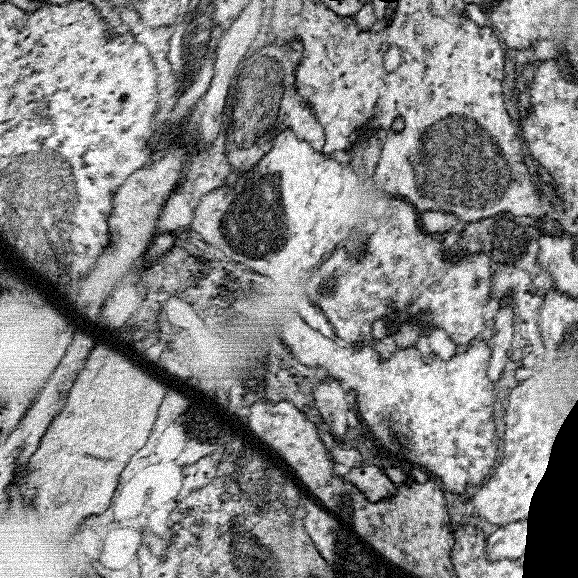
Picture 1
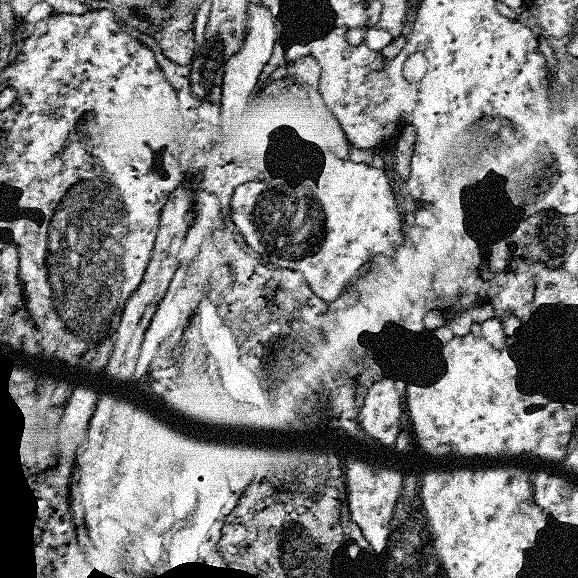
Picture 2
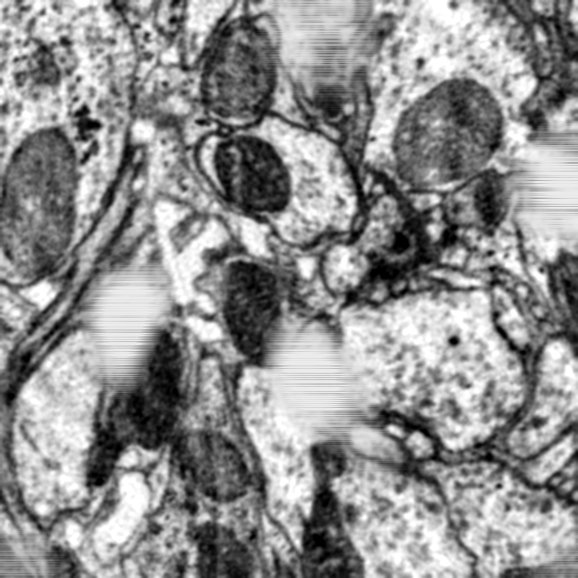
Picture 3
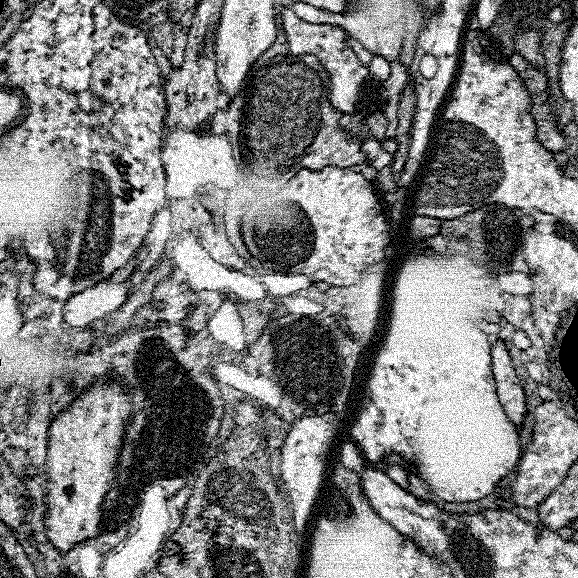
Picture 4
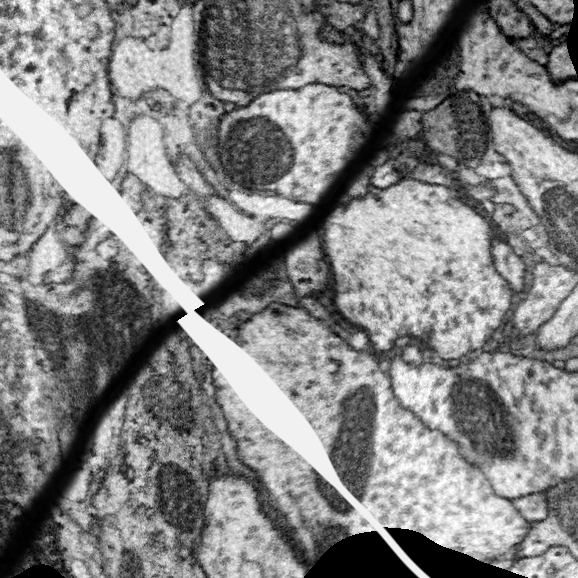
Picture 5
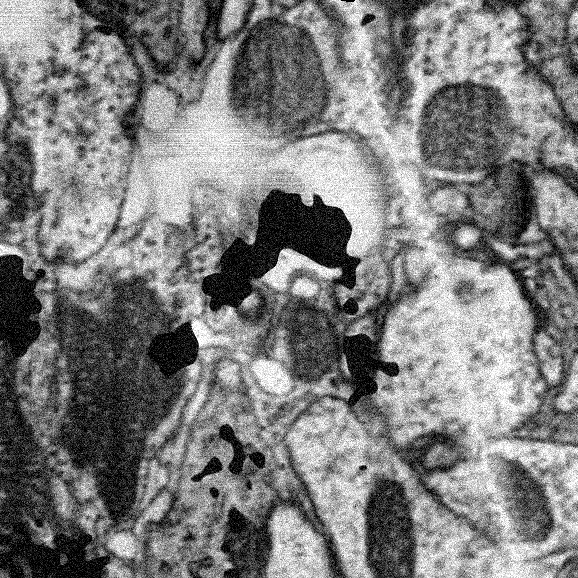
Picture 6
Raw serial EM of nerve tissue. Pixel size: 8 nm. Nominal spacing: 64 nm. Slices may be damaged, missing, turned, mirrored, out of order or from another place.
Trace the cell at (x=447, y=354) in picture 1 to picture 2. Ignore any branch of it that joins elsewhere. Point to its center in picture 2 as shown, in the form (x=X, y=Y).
(x=492, y=330)

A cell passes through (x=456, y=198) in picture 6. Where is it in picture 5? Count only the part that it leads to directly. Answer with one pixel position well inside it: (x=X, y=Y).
(x=406, y=125)

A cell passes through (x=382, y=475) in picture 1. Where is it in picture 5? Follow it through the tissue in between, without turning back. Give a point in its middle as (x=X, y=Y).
(x=518, y=419)

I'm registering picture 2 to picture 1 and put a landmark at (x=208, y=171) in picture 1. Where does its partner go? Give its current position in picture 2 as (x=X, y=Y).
(x=234, y=173)

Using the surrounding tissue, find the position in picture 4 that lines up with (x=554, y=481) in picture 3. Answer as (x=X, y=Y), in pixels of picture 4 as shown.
(x=562, y=537)

